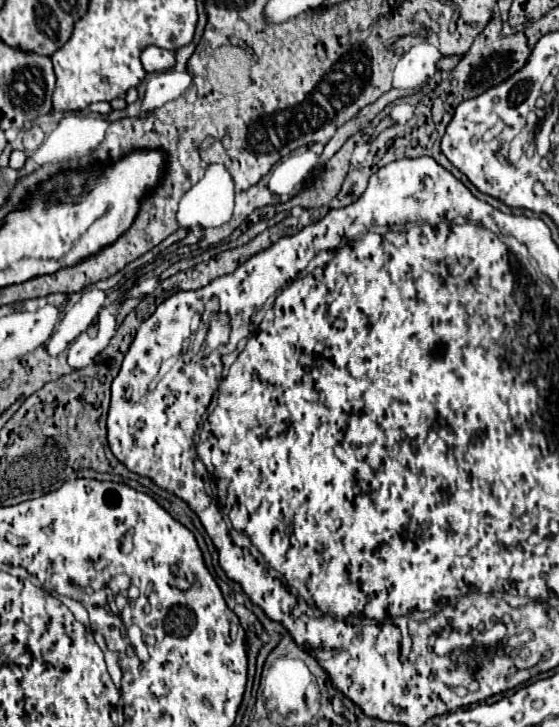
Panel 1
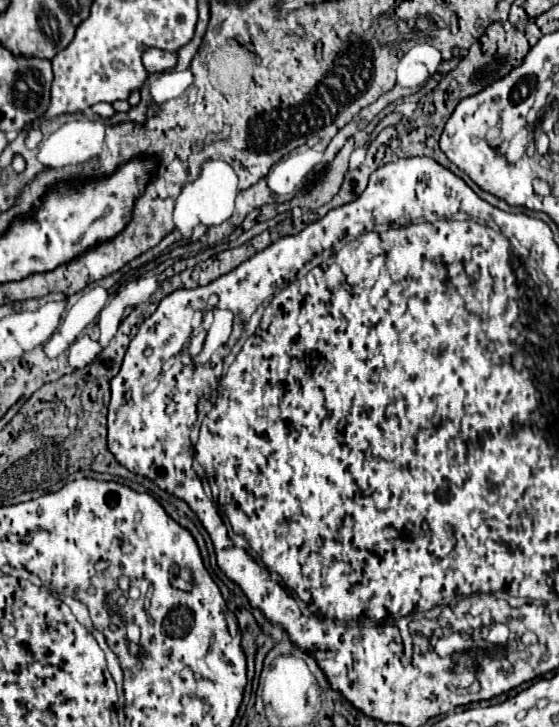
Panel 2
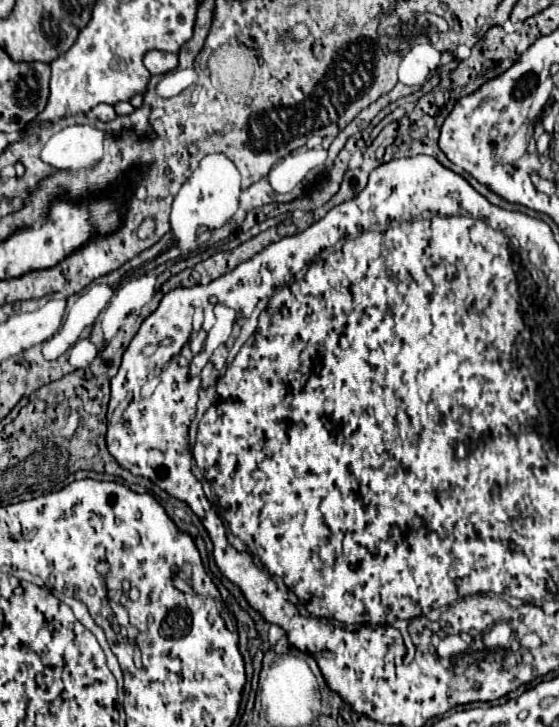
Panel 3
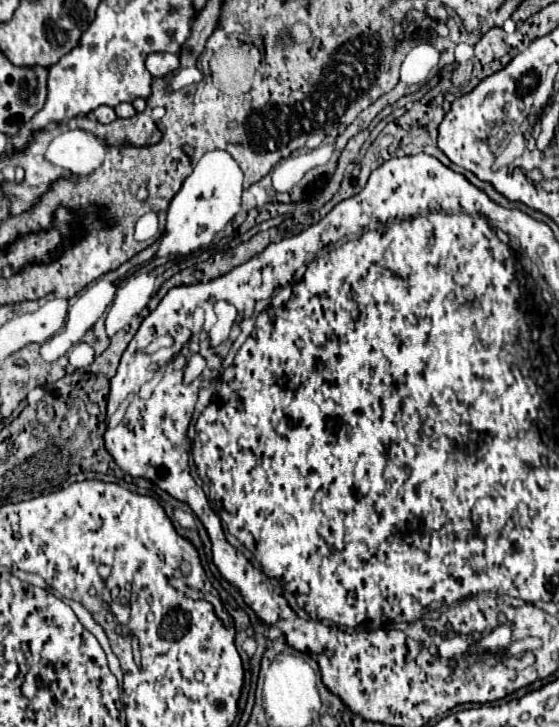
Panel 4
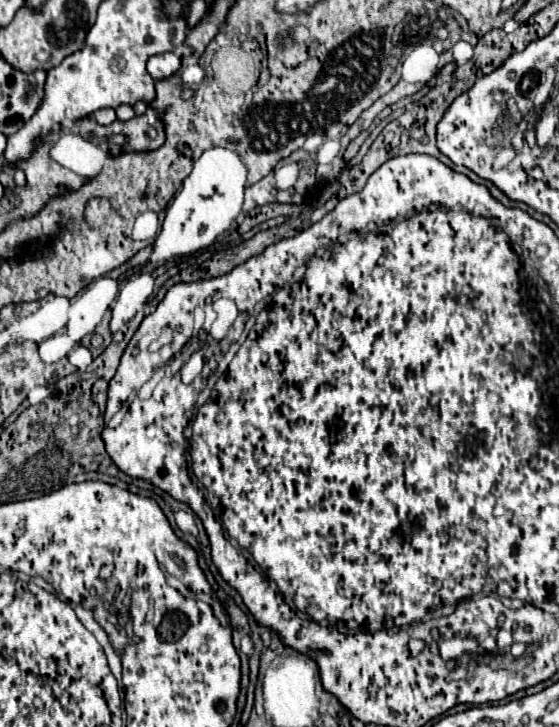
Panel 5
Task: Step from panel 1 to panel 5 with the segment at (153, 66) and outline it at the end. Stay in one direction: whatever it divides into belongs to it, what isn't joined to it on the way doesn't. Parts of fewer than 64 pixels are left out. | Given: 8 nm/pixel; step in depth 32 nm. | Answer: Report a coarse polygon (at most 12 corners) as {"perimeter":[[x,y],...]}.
{"perimeter":[[172,52],[150,56],[146,68],[154,80],[180,70]]}

